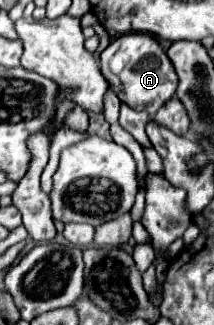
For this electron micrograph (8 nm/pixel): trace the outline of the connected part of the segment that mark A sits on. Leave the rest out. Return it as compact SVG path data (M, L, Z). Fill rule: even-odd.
M130 32L112 40L100 54L100 72L120 102L134 106L134 110L146 110L150 116L154 116L158 108L174 96L178 86L178 76L168 54L150 34Z

